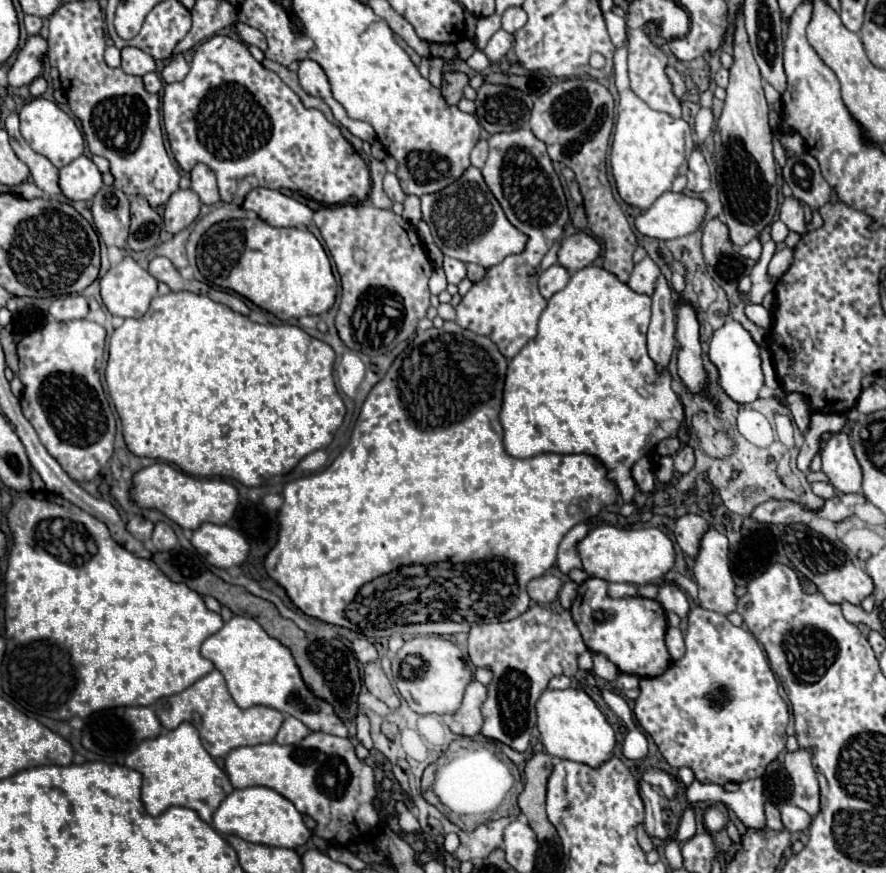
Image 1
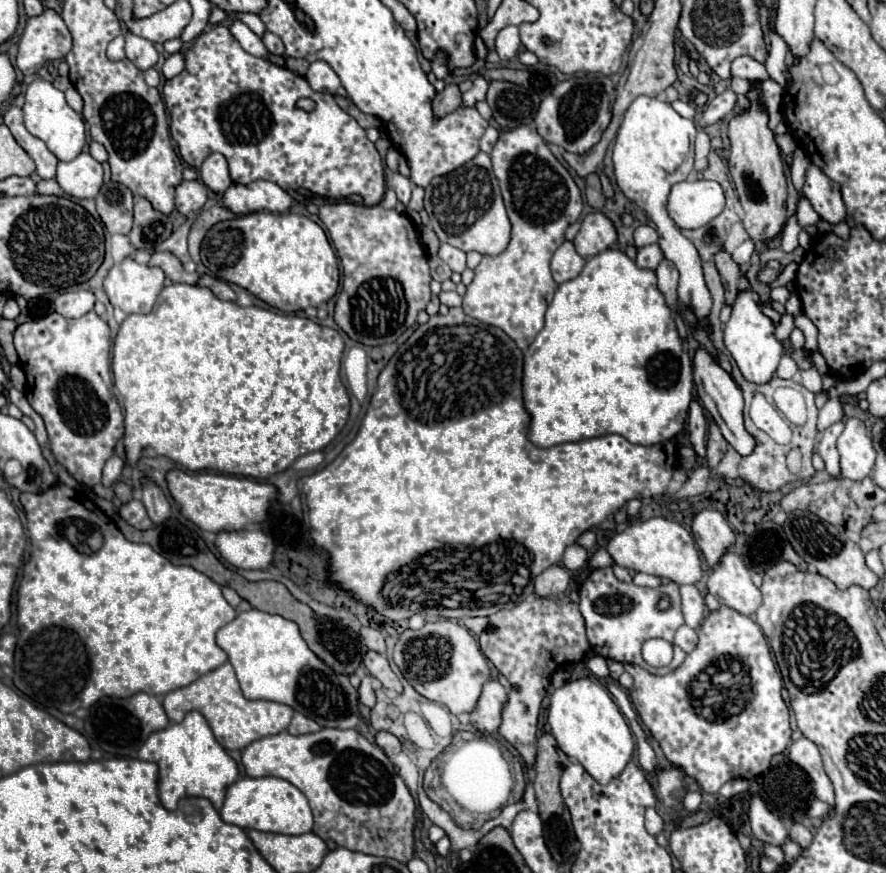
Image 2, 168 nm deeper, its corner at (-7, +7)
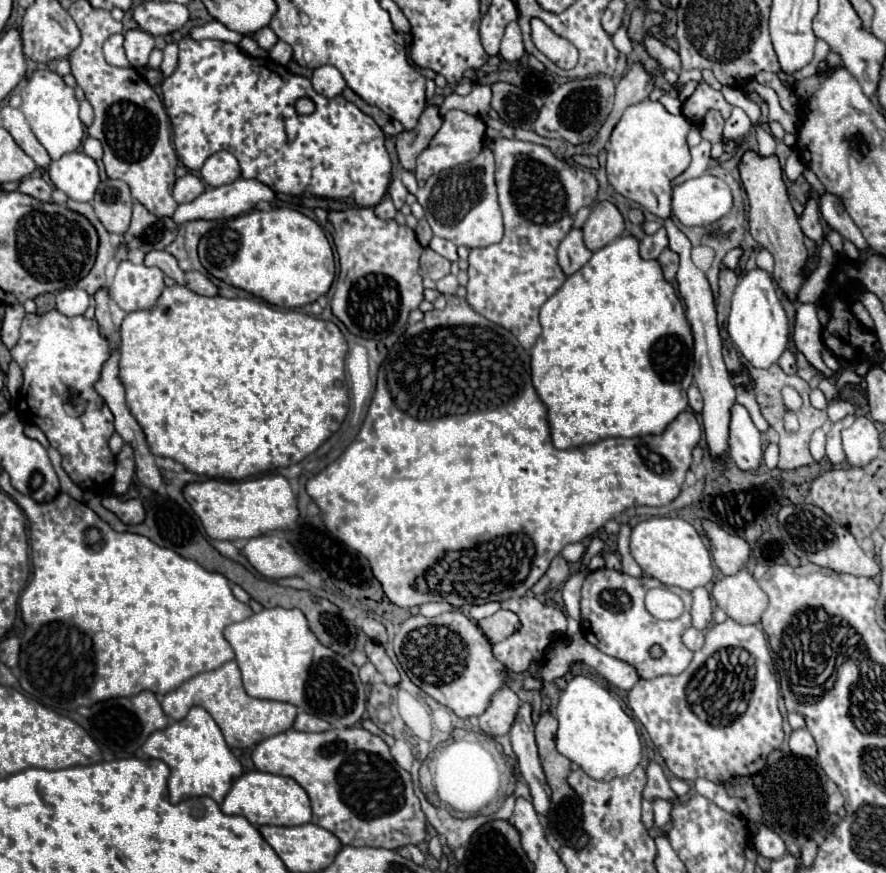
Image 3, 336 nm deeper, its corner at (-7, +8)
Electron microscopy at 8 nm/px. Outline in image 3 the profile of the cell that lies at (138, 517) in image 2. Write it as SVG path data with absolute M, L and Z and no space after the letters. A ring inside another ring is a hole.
M105 496L103 504L111 512L115 512L117 518L125 524L141 524L145 520L145 508L143 508L143 502L139 498L119 500L115 496Z

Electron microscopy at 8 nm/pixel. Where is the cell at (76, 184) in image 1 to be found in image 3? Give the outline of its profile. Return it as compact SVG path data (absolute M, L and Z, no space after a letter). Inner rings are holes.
M71 152L51 162L49 176L55 188L77 202L91 202L99 186L99 168L85 152Z

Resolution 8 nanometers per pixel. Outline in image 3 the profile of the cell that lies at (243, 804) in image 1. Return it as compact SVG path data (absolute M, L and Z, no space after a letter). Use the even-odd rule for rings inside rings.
M245 772L241 778L235 780L233 788L225 796L221 810L225 814L237 814L245 816L251 824L263 826L301 826L311 822L311 802L307 792L293 780L277 774L267 774L267 772Z

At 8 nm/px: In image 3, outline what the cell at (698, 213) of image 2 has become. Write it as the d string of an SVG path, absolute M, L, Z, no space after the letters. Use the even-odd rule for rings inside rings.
M711 174L685 180L673 188L673 214L683 226L713 224L733 206L729 186Z

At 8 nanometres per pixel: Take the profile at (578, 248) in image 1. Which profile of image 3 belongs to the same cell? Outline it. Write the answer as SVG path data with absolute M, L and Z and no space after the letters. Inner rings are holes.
M597 202L583 224L583 242L591 252L595 252L619 238L623 230L625 224L619 210L611 202Z

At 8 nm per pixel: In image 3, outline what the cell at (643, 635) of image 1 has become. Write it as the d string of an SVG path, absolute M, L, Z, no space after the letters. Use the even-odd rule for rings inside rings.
M601 568L601 570L591 572L585 578L583 592L581 592L581 630L585 632L585 638L595 648L605 652L607 656L613 656L613 658L619 658L619 660L631 664L639 672L641 678L657 678L663 674L681 674L693 658L693 652L681 642L683 630L691 626L691 616L689 616L691 594L687 590L677 588L675 592L685 602L683 616L677 620L657 620L647 612L645 602L643 602L647 590L651 590L655 586L663 586L663 584L649 576L633 578L623 572ZM653 644L659 644L665 650L663 658L655 660L649 656L649 648Z

